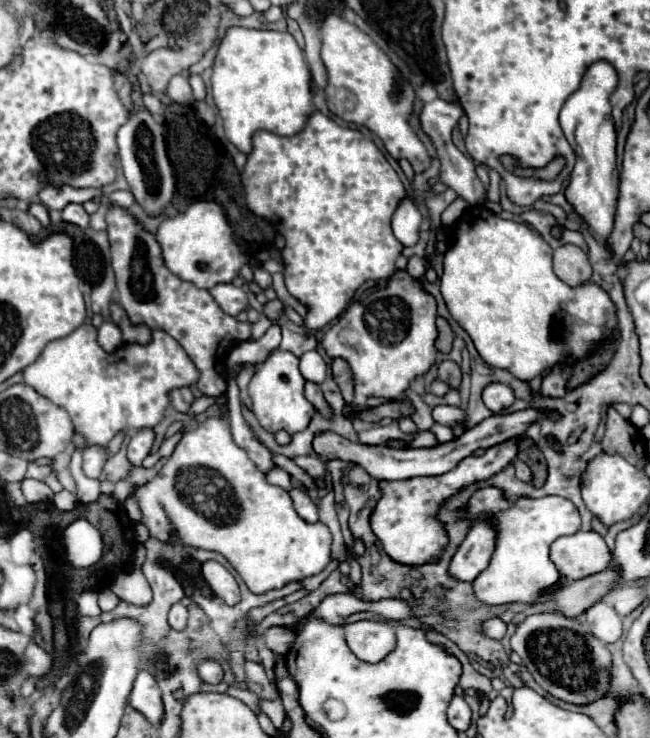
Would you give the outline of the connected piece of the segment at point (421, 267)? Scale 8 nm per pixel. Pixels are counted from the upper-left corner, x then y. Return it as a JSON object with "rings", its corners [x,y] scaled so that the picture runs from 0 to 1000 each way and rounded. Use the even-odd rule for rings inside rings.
{"rings":[[[645,347],[629,350],[626,371],[629,371],[632,377],[651,377],[651,371],[654,371],[654,355],[651,355],[651,350],[645,350]]]}

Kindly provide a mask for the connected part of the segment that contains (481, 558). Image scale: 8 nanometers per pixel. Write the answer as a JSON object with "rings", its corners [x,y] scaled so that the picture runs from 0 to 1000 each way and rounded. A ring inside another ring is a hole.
{"rings":[[[743,702],[728,710],[706,748],[697,753],[691,775],[697,783],[728,789],[749,767],[762,745],[765,715],[758,702]]]}

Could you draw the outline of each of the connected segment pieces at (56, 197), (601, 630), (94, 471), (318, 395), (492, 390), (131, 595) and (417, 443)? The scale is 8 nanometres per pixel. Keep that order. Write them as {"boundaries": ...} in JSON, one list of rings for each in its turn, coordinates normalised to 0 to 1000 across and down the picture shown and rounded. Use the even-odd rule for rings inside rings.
{"boundaries":[[[[72,252],[60,260],[60,274],[75,285],[97,285],[97,279],[103,279],[109,274],[128,276],[128,274],[143,271],[143,268],[155,268],[155,260],[152,257],[137,257],[137,255],[115,257],[109,252],[94,252],[94,255]]],[[[922,813],[900,829],[900,835],[903,835],[909,859],[915,859],[922,867],[937,873],[937,870],[949,870],[955,864],[958,846],[955,846],[955,835],[946,829],[943,821]]],[[[134,604],[128,612],[128,640],[137,648],[152,648],[165,621],[168,621],[165,604]]],[[[469,518],[469,539],[472,539],[497,564],[506,564],[506,561],[509,561],[509,553],[506,553],[506,547],[500,545],[497,528],[494,528],[491,520],[485,520],[485,518]]],[[[755,518],[743,528],[743,545],[758,561],[771,561],[792,545],[792,531],[771,518]]],[[[211,764],[211,770],[198,778],[195,775],[183,778],[177,783],[177,789],[171,791],[171,799],[192,816],[223,821],[232,816],[232,799],[229,799],[226,786],[214,770],[217,770],[217,764]]],[[[654,583],[648,585],[635,599],[632,599],[632,607],[669,607],[675,599],[669,593],[669,588],[663,583]]]]}

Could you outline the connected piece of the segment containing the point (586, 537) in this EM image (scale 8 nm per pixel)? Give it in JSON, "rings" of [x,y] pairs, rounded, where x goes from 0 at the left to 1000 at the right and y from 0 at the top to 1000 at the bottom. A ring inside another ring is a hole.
{"rings":[[[891,718],[878,726],[863,726],[848,737],[848,762],[866,783],[891,786],[934,772],[940,748],[918,721]]]}

